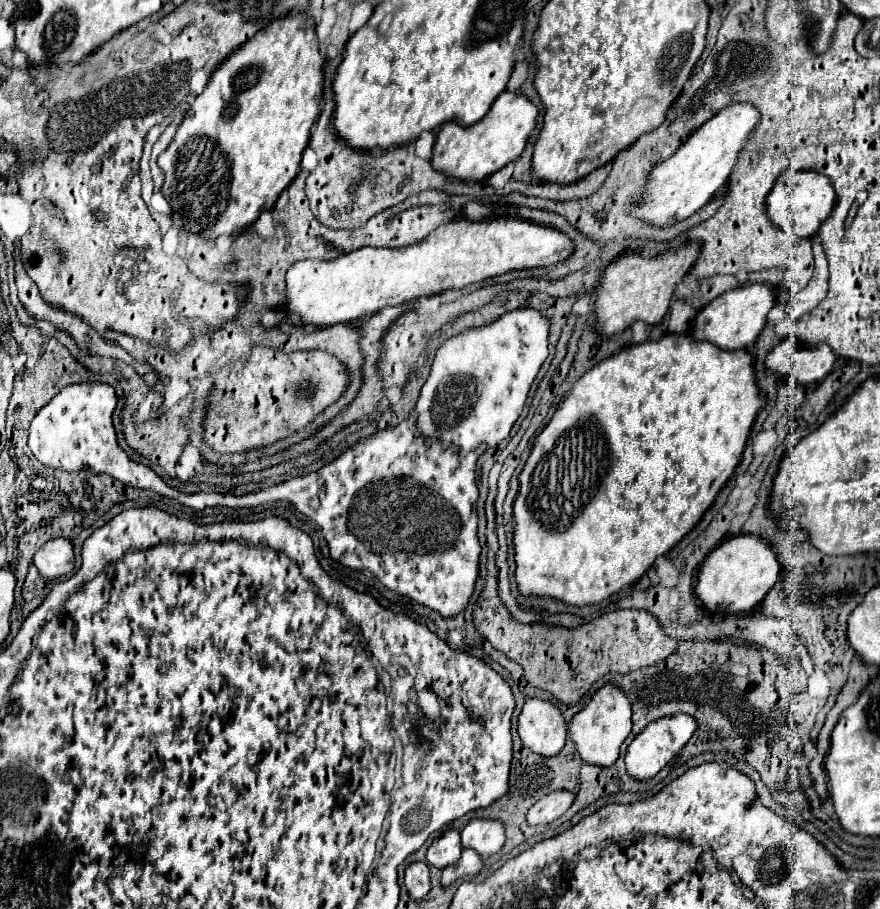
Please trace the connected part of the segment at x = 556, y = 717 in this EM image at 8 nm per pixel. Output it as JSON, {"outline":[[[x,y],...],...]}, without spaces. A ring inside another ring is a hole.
{"outline":[[[528,698],[520,718],[518,718],[518,734],[522,744],[540,756],[556,756],[568,738],[568,726],[550,700]]]}

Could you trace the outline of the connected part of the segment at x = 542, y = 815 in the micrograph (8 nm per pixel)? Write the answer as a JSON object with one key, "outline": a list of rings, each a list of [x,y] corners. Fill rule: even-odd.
{"outline":[[[558,790],[540,798],[528,810],[528,824],[550,824],[558,820],[574,802],[574,794],[568,790]]]}

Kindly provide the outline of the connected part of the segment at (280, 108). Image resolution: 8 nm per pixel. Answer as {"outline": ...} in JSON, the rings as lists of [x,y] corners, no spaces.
{"outline":[[[296,14],[296,16],[286,16],[286,18],[280,18],[280,20],[274,20],[272,24],[268,24],[264,30],[260,30],[252,40],[248,40],[248,44],[240,46],[236,50],[236,54],[232,54],[230,58],[226,58],[218,70],[210,76],[204,92],[200,96],[196,96],[196,100],[192,102],[190,110],[186,112],[182,124],[178,126],[176,130],[176,136],[174,140],[170,142],[170,146],[158,156],[158,166],[162,168],[164,172],[164,186],[162,186],[162,192],[164,192],[164,198],[168,200],[170,208],[172,208],[172,214],[182,220],[186,224],[186,228],[192,232],[192,234],[198,234],[202,238],[218,238],[222,234],[228,234],[232,236],[236,230],[242,230],[246,226],[252,226],[258,216],[264,212],[264,210],[272,210],[280,192],[286,190],[290,186],[290,182],[296,178],[298,170],[300,170],[300,160],[302,160],[302,152],[304,148],[308,146],[308,140],[310,140],[310,130],[320,114],[320,96],[322,96],[322,66],[324,66],[324,58],[320,54],[320,48],[318,48],[318,38],[316,38],[316,32],[314,32],[314,26],[308,22],[308,16],[306,14]]]}

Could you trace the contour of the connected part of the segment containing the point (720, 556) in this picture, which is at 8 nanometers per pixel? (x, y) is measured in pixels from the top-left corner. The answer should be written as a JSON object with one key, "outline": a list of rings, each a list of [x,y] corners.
{"outline":[[[738,534],[734,538],[726,538],[706,556],[698,572],[694,594],[700,604],[710,612],[724,608],[728,614],[748,614],[764,600],[764,596],[776,584],[778,572],[780,564],[776,560],[776,552],[770,544],[766,544],[764,538]]]}

